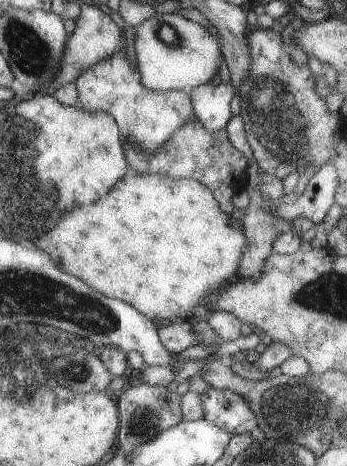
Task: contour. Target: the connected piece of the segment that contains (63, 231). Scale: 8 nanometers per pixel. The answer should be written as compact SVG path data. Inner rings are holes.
M142 174L142 175L124 175L120 177L108 188L106 195L101 195L94 203L90 205L78 205L72 207L70 211L64 211L60 219L56 221L56 227L40 235L40 241L33 239L32 243L41 250L44 250L51 262L64 273L76 276L81 282L86 283L90 289L97 291L98 294L107 298L114 298L131 305L136 311L150 318L157 325L170 323L171 321L182 320L195 311L199 301L212 290L222 288L228 282L234 281L237 277L237 265L239 257L244 251L246 240L244 237L242 224L239 223L237 214L226 215L220 208L219 203L214 199L212 192L201 183L192 178L168 178L165 175Z

